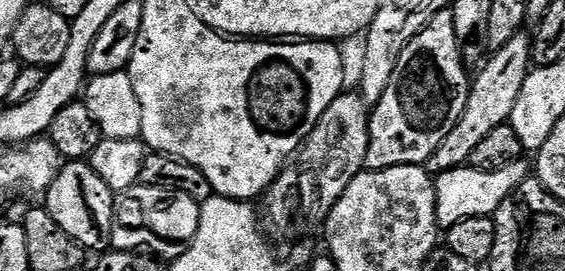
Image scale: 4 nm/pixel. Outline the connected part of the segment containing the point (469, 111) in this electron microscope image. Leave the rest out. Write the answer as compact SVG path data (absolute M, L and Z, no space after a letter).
M520 31L516 34L516 38L512 38L512 42L497 49L481 65L482 73L478 77L476 75L473 77L468 102L464 106L460 122L456 122L452 134L448 134L444 142L440 142L438 149L426 161L424 165L426 171L437 174L469 165L470 155L476 150L476 146L480 146L480 142L484 142L484 138L488 138L488 134L492 134L496 126L509 121L512 106L516 106L516 98L520 98L520 90L531 70L532 40L525 31Z

